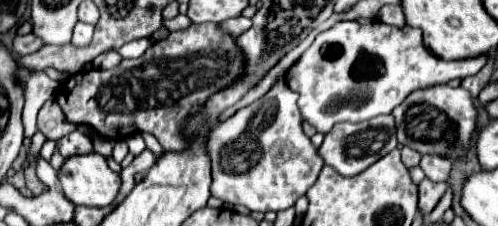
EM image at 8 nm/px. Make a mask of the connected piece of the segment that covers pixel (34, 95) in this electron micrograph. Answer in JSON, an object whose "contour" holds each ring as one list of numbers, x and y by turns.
{"contour":[[35,72,27,78,25,84,25,106,23,106,23,128,25,128,25,138,33,138,37,132,35,118,45,100,55,96,59,90,59,84,51,80,45,72]]}

